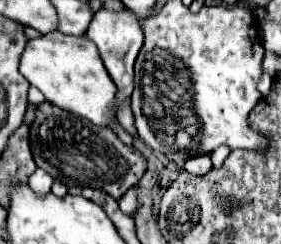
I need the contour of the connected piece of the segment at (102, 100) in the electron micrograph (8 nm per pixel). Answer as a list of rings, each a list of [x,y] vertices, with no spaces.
[[[51,31],[47,35],[31,39],[23,51],[19,71],[33,87],[37,87],[45,95],[49,103],[79,117],[85,117],[99,127],[109,127],[125,143],[133,143],[131,135],[115,119],[117,85],[111,81],[107,69],[103,67],[95,43],[85,35],[77,37],[77,35],[63,35],[59,31]]]

